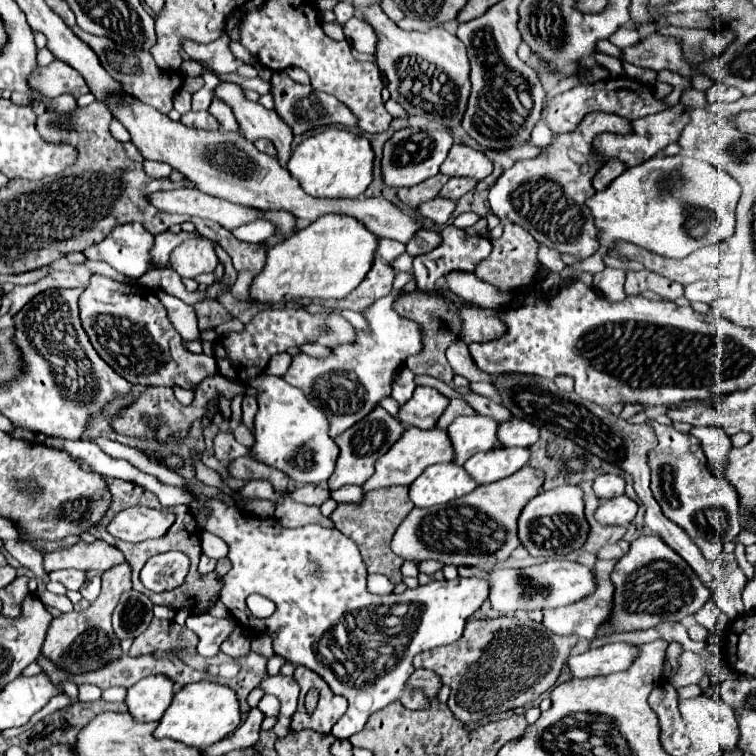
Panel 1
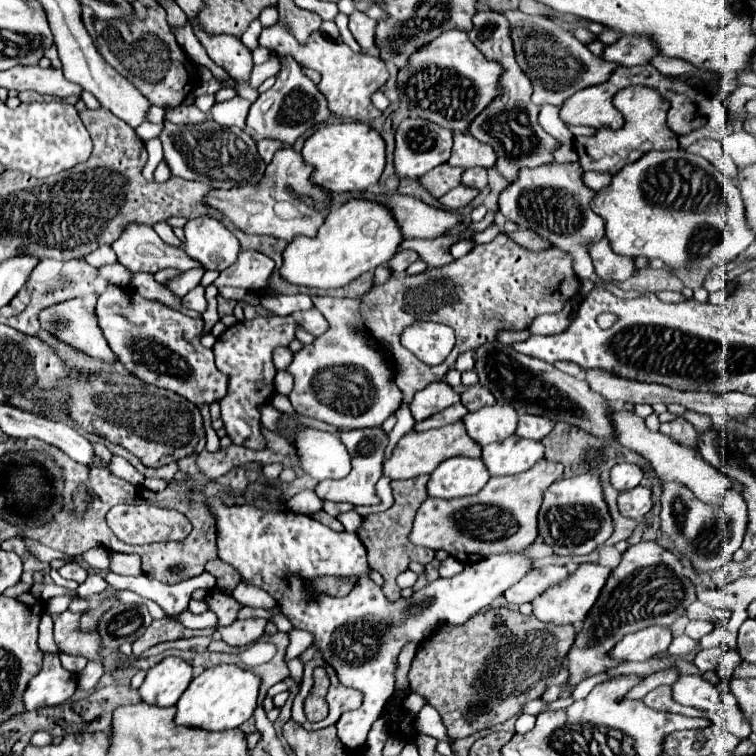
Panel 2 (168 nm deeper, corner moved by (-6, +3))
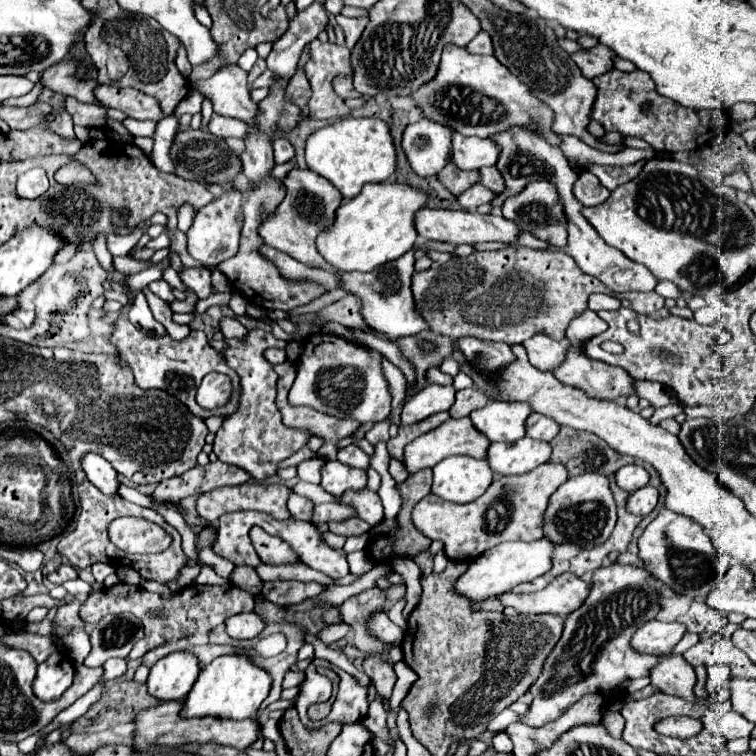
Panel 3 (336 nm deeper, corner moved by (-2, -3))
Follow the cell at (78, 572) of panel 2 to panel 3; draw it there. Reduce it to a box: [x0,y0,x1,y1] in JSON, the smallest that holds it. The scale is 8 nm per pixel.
[48,564,78,584]

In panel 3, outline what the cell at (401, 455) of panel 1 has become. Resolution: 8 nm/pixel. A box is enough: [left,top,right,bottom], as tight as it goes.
[404,416,490,472]

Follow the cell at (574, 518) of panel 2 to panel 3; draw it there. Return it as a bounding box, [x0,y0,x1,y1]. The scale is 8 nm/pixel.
[544,472,616,548]

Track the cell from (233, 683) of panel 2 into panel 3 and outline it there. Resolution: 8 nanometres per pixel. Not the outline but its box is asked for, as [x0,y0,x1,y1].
[182,654,272,718]

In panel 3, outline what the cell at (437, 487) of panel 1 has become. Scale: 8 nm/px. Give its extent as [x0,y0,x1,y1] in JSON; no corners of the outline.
[432,456,494,502]

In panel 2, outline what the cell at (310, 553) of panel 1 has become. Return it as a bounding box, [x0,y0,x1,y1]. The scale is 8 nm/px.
[206,496,530,752]

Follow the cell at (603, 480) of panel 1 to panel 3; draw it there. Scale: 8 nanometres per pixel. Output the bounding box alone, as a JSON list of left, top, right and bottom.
[616,464,650,492]

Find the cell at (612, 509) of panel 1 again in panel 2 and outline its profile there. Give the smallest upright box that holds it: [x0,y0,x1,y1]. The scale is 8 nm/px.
[618,486,652,520]

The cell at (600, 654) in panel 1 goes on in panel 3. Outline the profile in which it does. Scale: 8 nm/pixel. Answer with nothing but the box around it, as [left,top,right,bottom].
[632,620,686,654]

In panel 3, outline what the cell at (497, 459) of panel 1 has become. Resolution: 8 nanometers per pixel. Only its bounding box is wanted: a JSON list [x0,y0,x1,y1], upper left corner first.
[488,436,552,474]

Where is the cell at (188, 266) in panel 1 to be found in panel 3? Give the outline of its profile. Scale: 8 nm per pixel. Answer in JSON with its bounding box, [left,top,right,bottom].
[188,184,242,266]

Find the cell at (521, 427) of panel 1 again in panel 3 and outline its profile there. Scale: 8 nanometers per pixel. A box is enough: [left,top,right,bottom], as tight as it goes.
[526,412,560,442]

